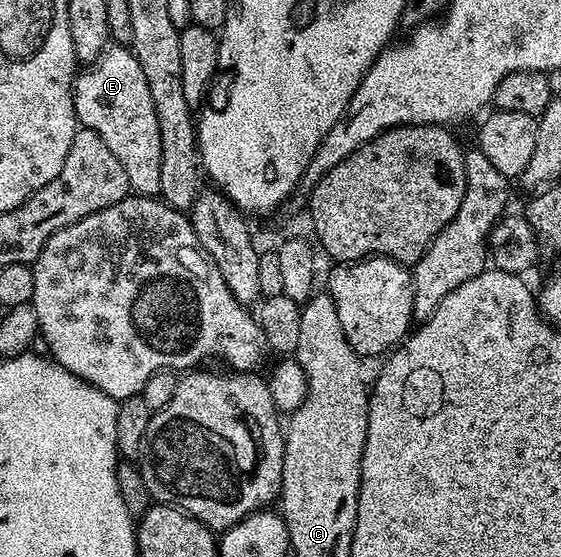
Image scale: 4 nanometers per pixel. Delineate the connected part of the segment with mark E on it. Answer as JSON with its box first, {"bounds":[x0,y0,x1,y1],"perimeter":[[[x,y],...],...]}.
{"bounds":[74,46,162,197],"perimeter":[[[109,46],[104,49],[99,60],[95,61],[91,66],[85,67],[83,71],[77,75],[74,81],[74,95],[76,97],[76,119],[81,125],[90,130],[94,130],[102,138],[102,142],[106,142],[106,146],[110,146],[114,158],[118,158],[118,162],[122,162],[122,170],[126,170],[126,178],[128,179],[129,189],[138,196],[155,197],[162,186],[162,138],[158,134],[158,114],[154,114],[154,102],[150,99],[150,86],[146,86],[146,74],[142,74],[142,66],[138,62],[138,58],[132,53],[131,47],[128,46]]]}

